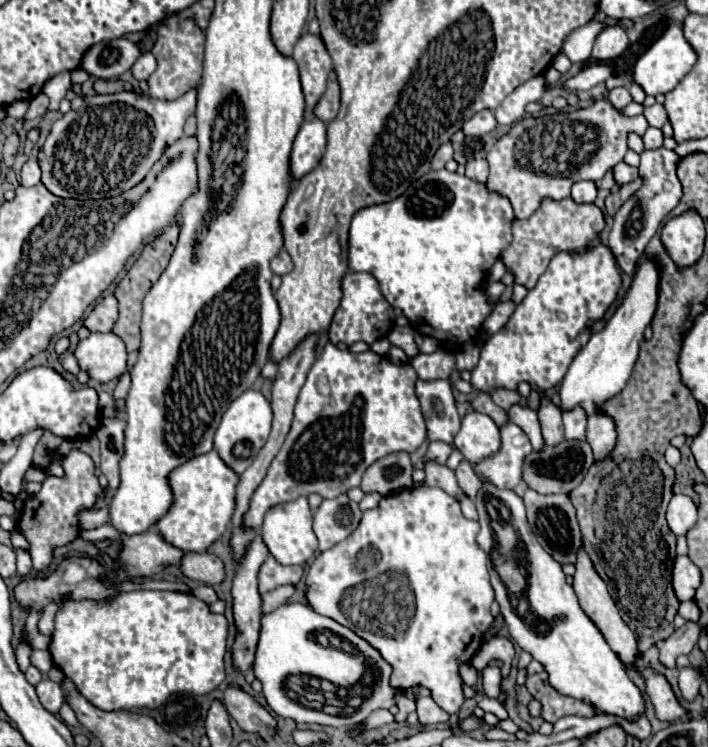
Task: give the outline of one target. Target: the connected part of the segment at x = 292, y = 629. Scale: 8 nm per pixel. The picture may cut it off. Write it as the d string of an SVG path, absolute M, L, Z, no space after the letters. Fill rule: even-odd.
M284 603L272 613L262 615L254 675L264 687L264 697L270 709L280 717L290 717L296 723L318 723L328 727L356 725L364 721L374 709L390 709L396 703L396 691L388 687L390 671L390 665L374 647L334 619L318 615L308 605ZM318 631L336 633L352 645L352 653L346 653L344 649L324 649L316 641ZM368 669L378 671L376 685L364 695L356 695L356 687L352 685L360 683Z

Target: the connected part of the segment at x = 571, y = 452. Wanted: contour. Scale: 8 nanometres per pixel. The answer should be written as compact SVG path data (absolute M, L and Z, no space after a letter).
M564 439L562 443L554 447L544 445L542 451L532 451L524 461L522 479L536 493L570 493L576 485L580 485L592 461L594 461L594 455L592 455L592 447L588 445L588 441Z

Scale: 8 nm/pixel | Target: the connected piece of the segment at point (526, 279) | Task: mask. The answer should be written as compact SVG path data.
M572 197L560 201L544 199L532 217L522 221L516 219L512 223L514 239L502 251L500 259L506 265L506 271L514 275L514 283L532 289L556 253L584 253L590 241L596 239L604 227L604 211L598 209L594 203L576 203Z

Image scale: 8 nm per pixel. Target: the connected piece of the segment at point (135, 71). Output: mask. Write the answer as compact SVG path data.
M144 53L132 67L132 75L142 81L142 79L148 79L150 73L156 69L156 57L152 53Z

